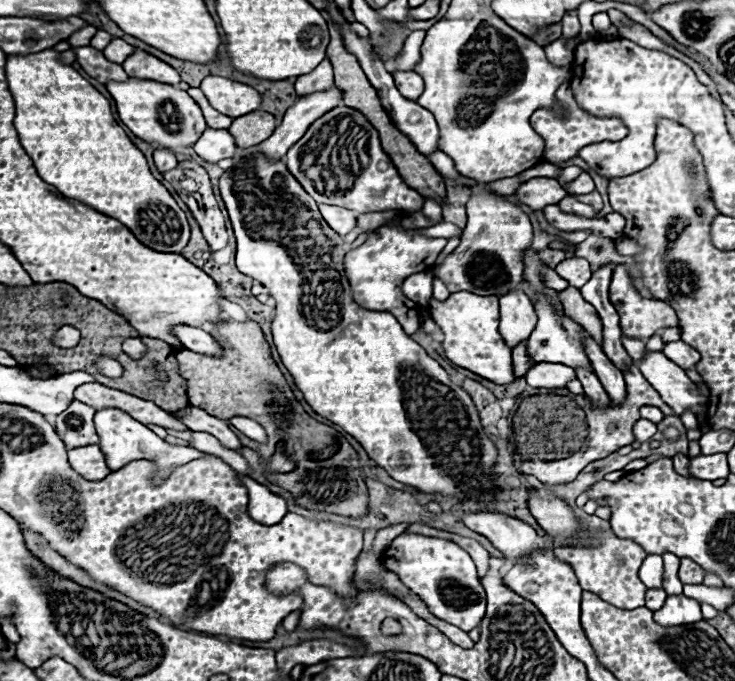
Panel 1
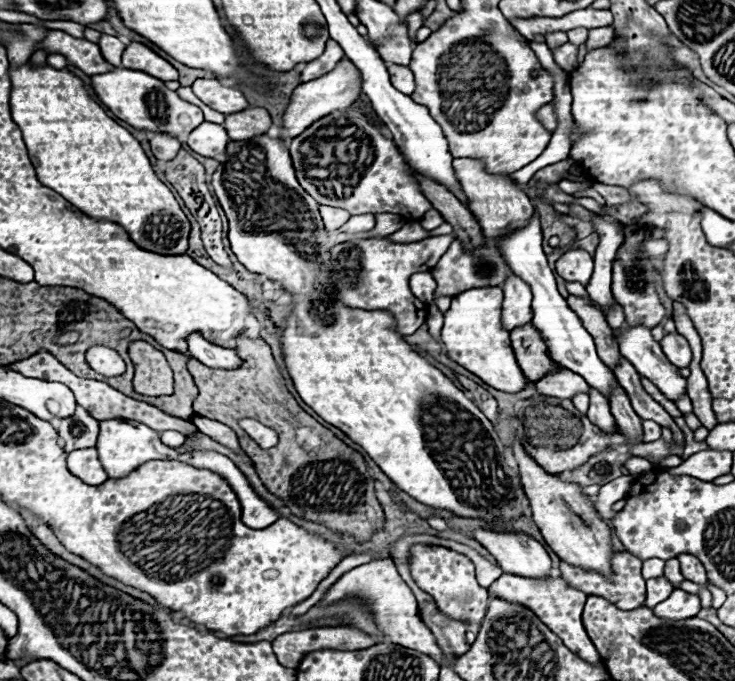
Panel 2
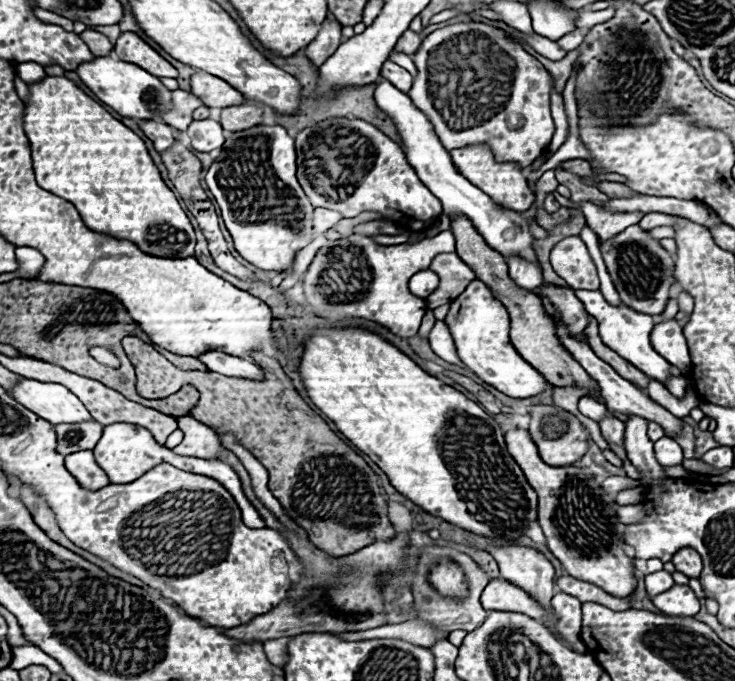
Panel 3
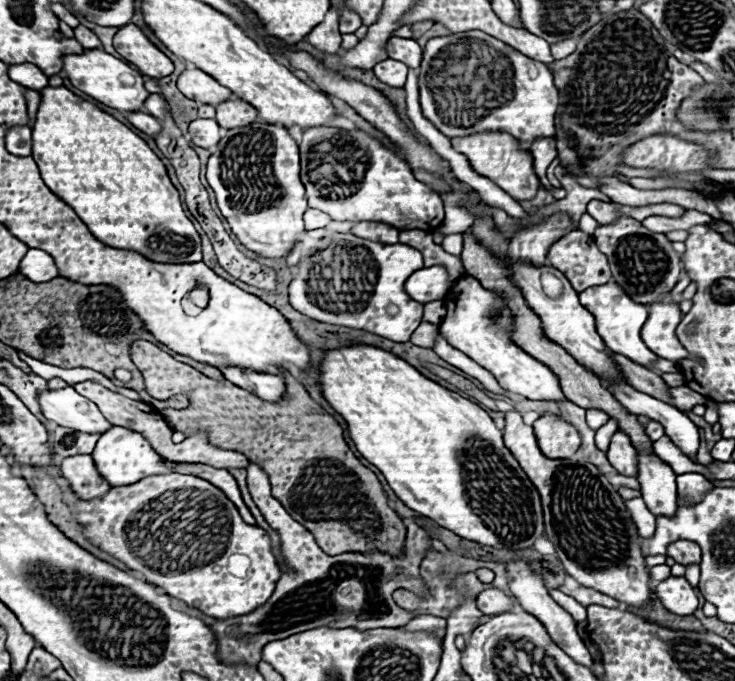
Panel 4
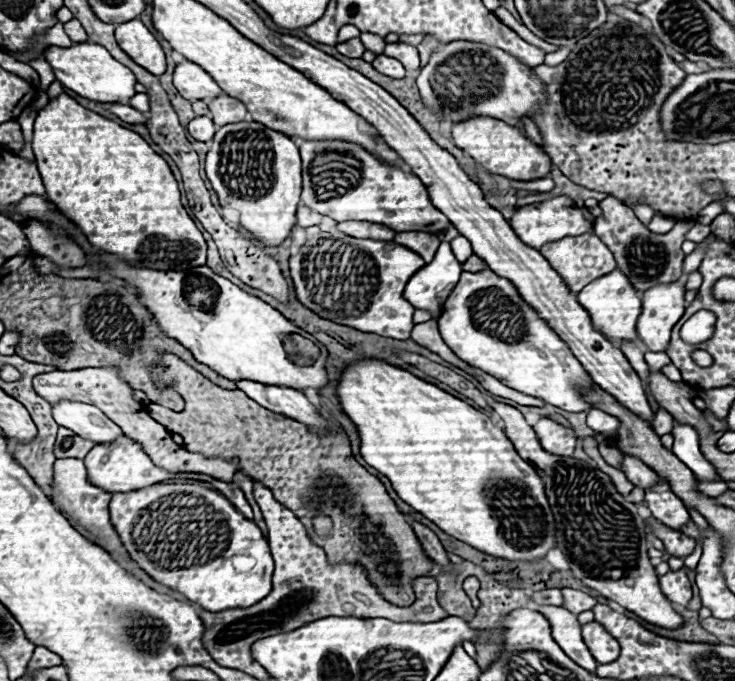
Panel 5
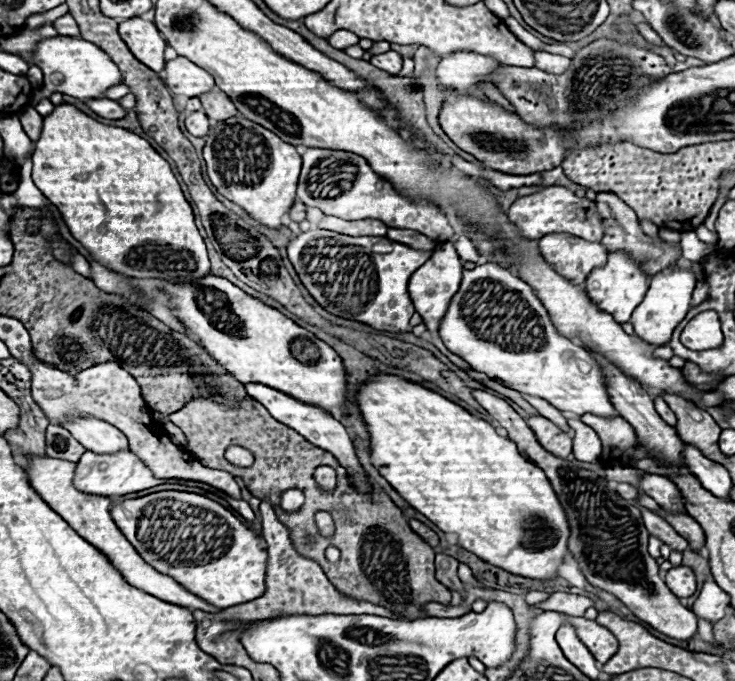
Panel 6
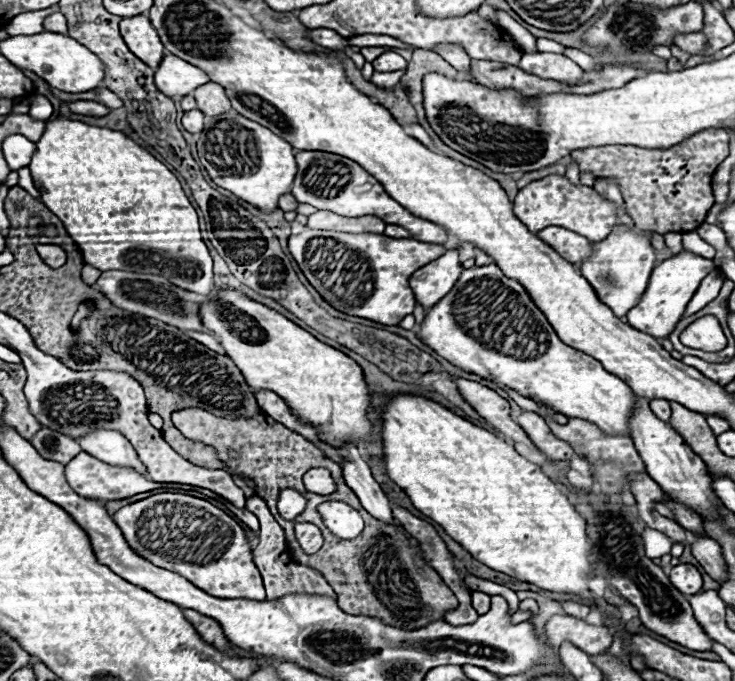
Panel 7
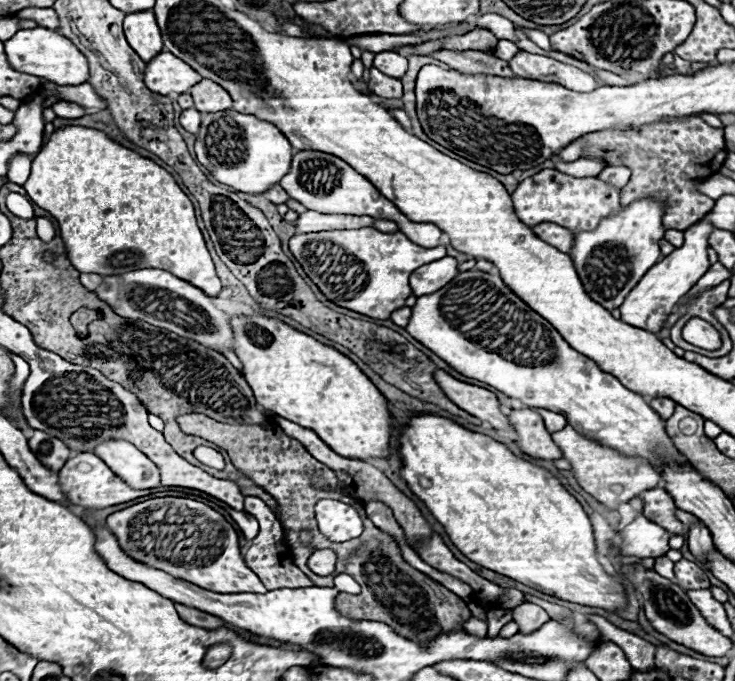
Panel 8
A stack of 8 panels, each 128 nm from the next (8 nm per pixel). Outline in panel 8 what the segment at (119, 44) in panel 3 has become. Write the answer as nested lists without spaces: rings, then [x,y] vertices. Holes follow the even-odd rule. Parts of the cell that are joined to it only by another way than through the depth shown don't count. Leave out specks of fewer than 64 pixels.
[[[134,12],[124,18],[124,34],[128,44],[138,52],[144,62],[150,62],[154,54],[162,52],[164,44],[160,38],[160,28],[156,24],[154,12]]]

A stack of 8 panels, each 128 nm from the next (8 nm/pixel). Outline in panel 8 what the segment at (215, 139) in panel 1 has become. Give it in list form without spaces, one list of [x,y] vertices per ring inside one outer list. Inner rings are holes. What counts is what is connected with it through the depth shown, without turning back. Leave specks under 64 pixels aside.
[[[194,108],[184,110],[184,112],[180,114],[180,124],[182,124],[182,128],[184,128],[186,132],[190,132],[190,134],[198,132],[198,126],[200,126],[200,112],[194,110]]]

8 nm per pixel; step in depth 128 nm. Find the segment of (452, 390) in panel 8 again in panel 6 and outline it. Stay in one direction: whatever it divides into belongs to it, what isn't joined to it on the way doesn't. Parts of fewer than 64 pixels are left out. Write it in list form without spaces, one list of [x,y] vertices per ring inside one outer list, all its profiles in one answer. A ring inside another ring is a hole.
[[[472,390],[472,396],[494,420],[500,422],[500,426],[508,432],[508,438],[518,444],[518,450],[546,472],[556,496],[562,496],[560,502],[568,514],[572,530],[568,546],[578,566],[582,568],[586,580],[592,586],[614,594],[642,622],[650,624],[662,634],[676,640],[690,640],[696,634],[698,618],[692,610],[680,604],[680,600],[670,592],[670,588],[666,588],[666,582],[658,576],[658,564],[654,558],[648,556],[646,550],[648,532],[642,524],[638,506],[632,504],[630,500],[620,498],[614,490],[610,490],[606,478],[576,468],[572,462],[556,458],[550,452],[546,452],[538,444],[528,424],[514,412],[514,408],[506,400],[496,398],[484,390]]]

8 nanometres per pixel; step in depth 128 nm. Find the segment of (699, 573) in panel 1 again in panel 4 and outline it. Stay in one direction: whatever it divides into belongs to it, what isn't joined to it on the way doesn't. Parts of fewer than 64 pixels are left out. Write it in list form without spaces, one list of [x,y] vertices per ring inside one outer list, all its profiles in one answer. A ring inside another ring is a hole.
[[[676,540],[670,542],[666,548],[666,556],[674,558],[678,564],[692,564],[692,562],[700,562],[700,548],[698,544],[690,542],[690,540]]]

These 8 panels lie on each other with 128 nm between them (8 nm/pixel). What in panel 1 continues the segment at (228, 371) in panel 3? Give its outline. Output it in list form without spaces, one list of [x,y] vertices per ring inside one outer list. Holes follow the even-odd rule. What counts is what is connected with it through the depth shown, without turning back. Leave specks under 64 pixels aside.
[[[176,326],[174,334],[182,342],[182,346],[190,348],[192,352],[198,352],[198,354],[204,354],[204,356],[222,356],[222,346],[202,328]]]

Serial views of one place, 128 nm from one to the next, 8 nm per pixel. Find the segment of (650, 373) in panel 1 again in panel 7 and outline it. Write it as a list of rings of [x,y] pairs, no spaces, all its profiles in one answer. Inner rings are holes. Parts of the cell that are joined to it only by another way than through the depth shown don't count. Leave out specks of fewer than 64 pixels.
[[[616,224],[610,236],[606,236],[600,242],[590,242],[590,244],[592,244],[592,254],[586,260],[582,260],[580,272],[590,282],[596,296],[608,308],[612,308],[616,316],[624,316],[634,304],[638,304],[640,296],[644,294],[648,276],[656,262],[654,248],[650,244],[650,232],[642,232],[642,230],[638,232],[636,228]]]

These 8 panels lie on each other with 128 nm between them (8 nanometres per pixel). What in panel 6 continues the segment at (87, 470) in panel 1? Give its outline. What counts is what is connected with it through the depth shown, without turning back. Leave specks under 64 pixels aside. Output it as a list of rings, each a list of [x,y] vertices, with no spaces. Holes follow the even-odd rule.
[[[28,456],[28,466],[26,466],[26,474],[30,480],[30,486],[50,504],[50,508],[54,508],[84,540],[88,540],[92,546],[96,546],[108,560],[110,564],[122,574],[126,576],[126,582],[150,592],[152,596],[178,604],[178,606],[186,606],[192,610],[206,610],[210,614],[218,614],[222,612],[220,608],[214,608],[212,604],[206,604],[206,600],[194,596],[192,592],[186,592],[186,588],[182,588],[174,578],[156,572],[150,564],[146,564],[142,560],[142,556],[138,556],[138,552],[134,550],[134,546],[124,538],[124,534],[118,530],[118,526],[114,524],[112,516],[110,516],[110,498],[106,496],[92,496],[92,494],[84,494],[80,490],[76,490],[72,486],[72,476],[74,476],[74,462],[68,460],[58,460],[58,458],[38,458],[38,456]]]

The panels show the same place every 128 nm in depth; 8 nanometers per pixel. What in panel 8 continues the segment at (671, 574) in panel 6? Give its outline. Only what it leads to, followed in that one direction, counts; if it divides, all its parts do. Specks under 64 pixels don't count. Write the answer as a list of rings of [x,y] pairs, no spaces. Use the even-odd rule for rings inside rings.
[[[678,560],[674,562],[674,574],[678,578],[678,584],[684,588],[684,590],[698,590],[698,588],[710,588],[710,580],[706,576],[706,572],[690,562],[690,560]]]

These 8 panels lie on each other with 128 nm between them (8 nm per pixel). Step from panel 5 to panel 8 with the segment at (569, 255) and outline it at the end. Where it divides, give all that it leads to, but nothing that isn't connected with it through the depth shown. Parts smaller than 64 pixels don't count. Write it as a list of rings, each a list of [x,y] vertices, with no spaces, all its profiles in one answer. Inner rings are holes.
[[[542,222],[542,224],[536,224],[532,226],[534,234],[542,240],[546,240],[550,246],[562,250],[568,254],[568,250],[572,248],[572,240],[574,240],[574,234],[568,230],[568,228],[562,228],[558,224],[550,224],[550,222]]]

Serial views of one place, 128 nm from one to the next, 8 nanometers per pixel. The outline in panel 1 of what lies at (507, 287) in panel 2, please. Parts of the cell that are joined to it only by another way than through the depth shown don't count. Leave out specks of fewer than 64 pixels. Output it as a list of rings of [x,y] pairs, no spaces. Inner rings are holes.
[[[516,288],[500,296],[500,334],[510,348],[530,336],[536,320],[534,306],[524,290]]]

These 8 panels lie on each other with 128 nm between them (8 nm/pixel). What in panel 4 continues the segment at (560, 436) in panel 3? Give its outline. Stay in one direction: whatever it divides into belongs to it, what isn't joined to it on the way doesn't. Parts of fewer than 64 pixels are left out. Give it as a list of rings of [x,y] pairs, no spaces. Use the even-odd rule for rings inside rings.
[[[546,414],[534,422],[538,446],[548,458],[570,458],[580,448],[580,434],[576,428],[558,416]]]

